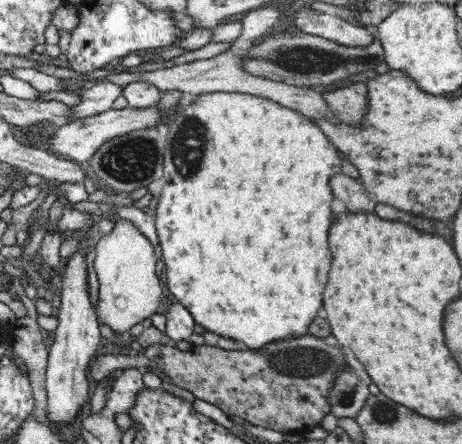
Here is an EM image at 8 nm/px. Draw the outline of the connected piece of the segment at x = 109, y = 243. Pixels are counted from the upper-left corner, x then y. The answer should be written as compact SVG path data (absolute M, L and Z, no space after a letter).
M116 214L109 220L114 223L112 230L108 234L102 235L93 249L96 251L93 262L94 271L100 283L98 305L95 310L99 323L108 325L117 335L156 313L156 309L160 307L160 299L162 299L162 285L156 276L156 261L158 261L159 251L155 249L150 239L142 234L132 221Z

